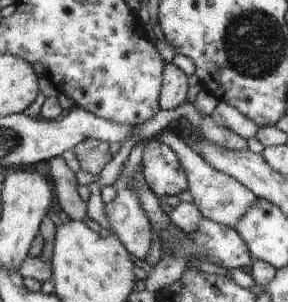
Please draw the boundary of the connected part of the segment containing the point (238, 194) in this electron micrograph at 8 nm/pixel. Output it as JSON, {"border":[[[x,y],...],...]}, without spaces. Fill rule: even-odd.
{"border":[[[177,128],[165,129],[156,139],[170,147],[178,161],[180,161],[187,178],[187,191],[192,194],[194,198],[193,203],[200,211],[200,214],[208,220],[219,222],[235,229],[236,223],[245,216],[258,197],[251,190],[247,190],[236,179],[213,169],[196,150],[184,143],[177,132]]]}

